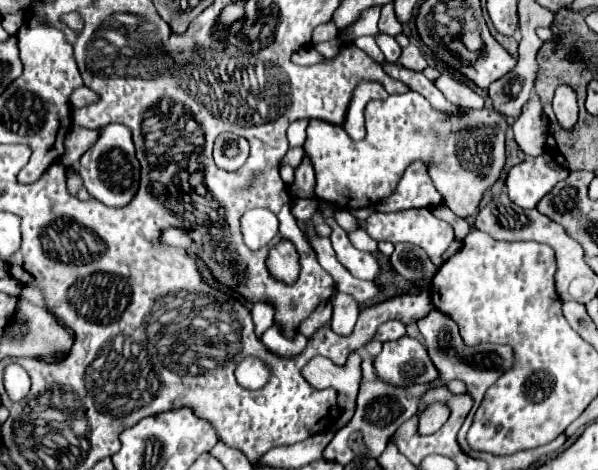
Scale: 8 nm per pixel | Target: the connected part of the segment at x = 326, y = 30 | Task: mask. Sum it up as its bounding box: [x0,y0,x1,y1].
[312,21,338,43]

